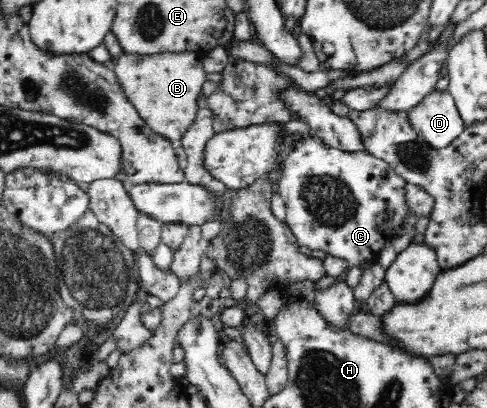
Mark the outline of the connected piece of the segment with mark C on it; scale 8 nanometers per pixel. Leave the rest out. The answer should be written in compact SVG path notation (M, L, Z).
M316 137L299 138L295 144L294 149L284 159L282 166L282 173L280 173L280 179L278 179L278 194L282 196L286 205L286 224L295 235L300 245L309 248L311 250L326 251L326 253L342 259L347 262L350 267L359 266L362 268L366 263L372 264L376 261L378 253L386 247L388 241L400 237L398 233L402 231L404 227L404 221L410 217L411 207L408 204L407 199L407 180L404 176L401 176L395 167L392 167L391 163L385 162L384 159L372 155L366 149L358 151L344 151L338 148L328 147L322 140Z

